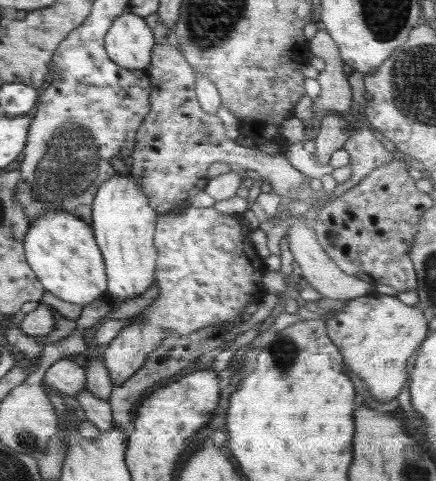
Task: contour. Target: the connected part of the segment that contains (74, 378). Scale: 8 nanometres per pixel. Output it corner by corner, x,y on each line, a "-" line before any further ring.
66,357
46,370
44,383
59,392
76,397
82,388
86,388
86,371
84,367

